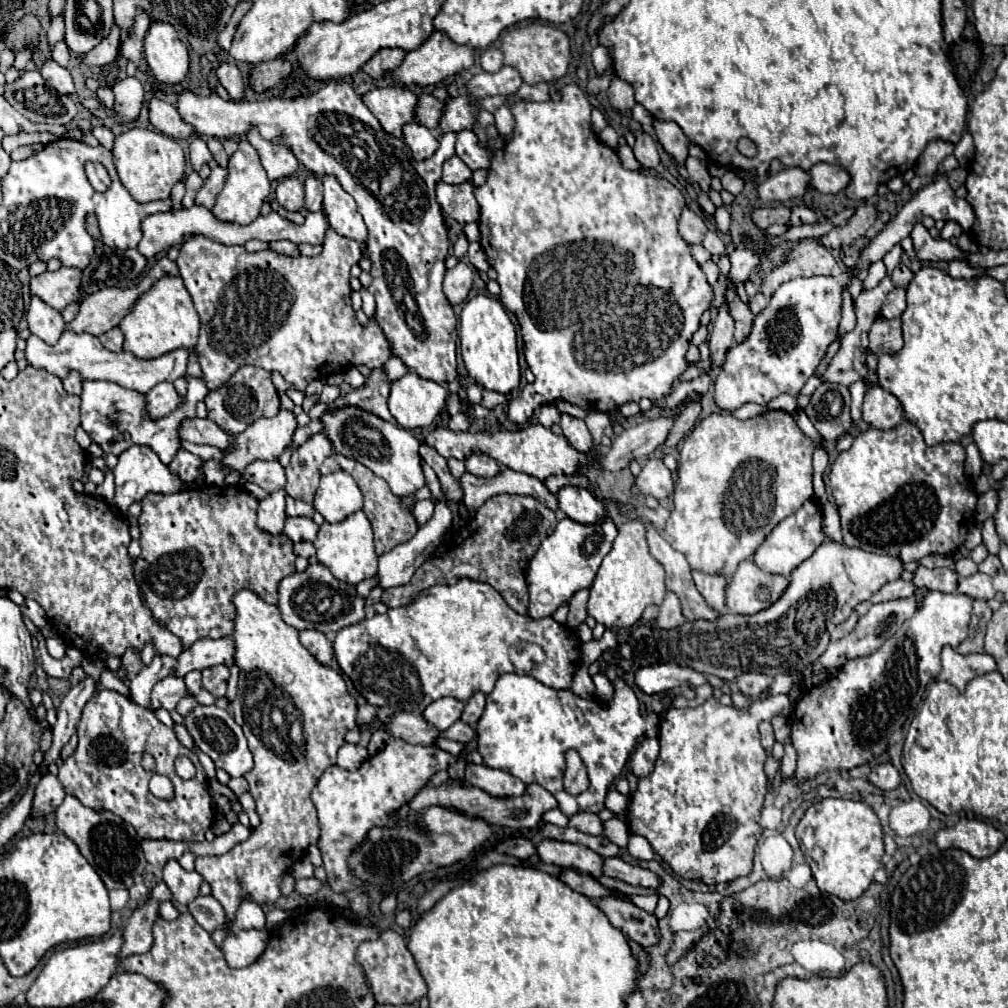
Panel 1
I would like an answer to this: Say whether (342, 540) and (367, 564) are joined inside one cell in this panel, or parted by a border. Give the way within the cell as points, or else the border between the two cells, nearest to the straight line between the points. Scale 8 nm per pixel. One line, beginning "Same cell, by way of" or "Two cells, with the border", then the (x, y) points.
Same cell, by way of (361, 552)

